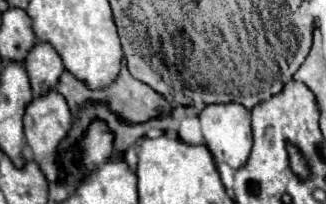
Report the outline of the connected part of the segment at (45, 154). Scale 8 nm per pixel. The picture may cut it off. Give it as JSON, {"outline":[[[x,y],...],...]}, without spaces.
{"outline":[[[49,90],[43,96],[33,98],[27,106],[25,106],[25,116],[23,116],[23,134],[25,134],[25,142],[27,148],[31,148],[31,154],[35,158],[35,162],[39,162],[43,174],[55,182],[59,180],[59,168],[57,168],[57,144],[61,142],[61,138],[67,136],[71,128],[71,112],[69,106],[65,102],[65,98],[57,92],[57,90]]]}

